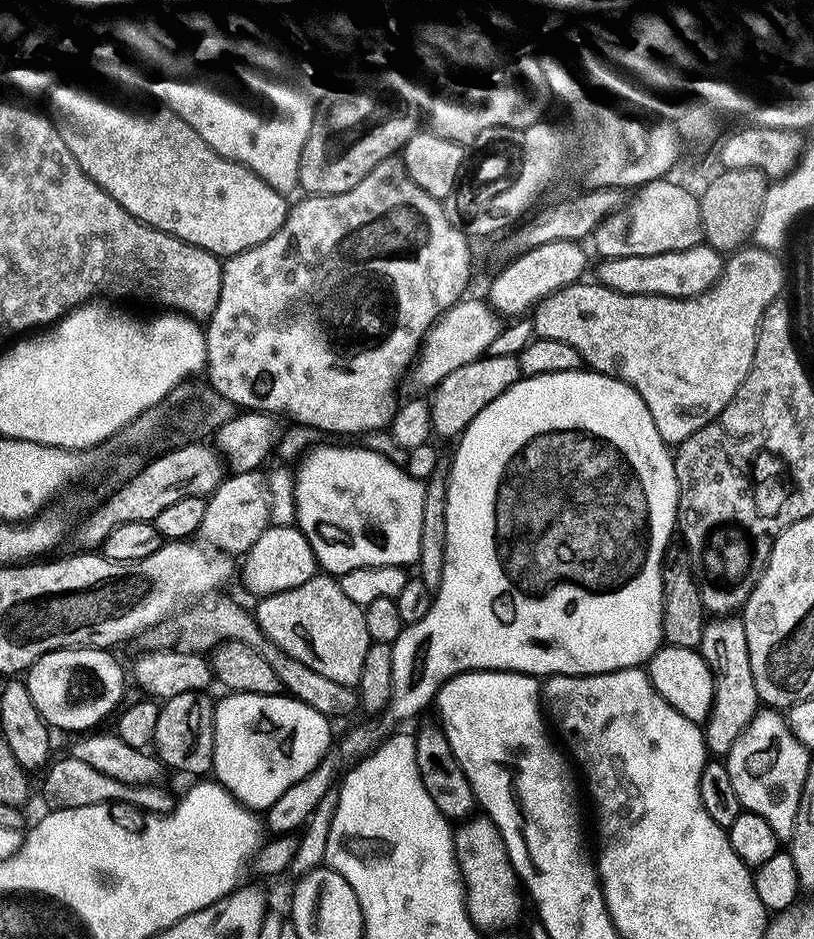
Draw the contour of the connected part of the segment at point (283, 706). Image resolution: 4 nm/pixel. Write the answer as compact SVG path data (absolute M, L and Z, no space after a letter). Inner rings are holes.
M228 692L224 694L221 700L217 699L214 704L214 762L212 763L212 772L215 779L235 800L239 800L244 807L253 810L267 810L274 802L277 802L280 795L286 793L290 786L294 786L295 783L301 782L307 775L310 775L323 762L324 757L329 755L331 748L328 747L331 744L333 747L334 736L332 740L332 728L328 724L331 724L329 717L318 714L318 710L306 706L302 701L296 700L287 694L263 696L253 692Z

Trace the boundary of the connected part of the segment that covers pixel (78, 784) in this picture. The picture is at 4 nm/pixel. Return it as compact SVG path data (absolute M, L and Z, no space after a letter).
M65 758L65 760L53 759L43 776L44 792L48 795L48 800L52 803L53 809L119 802L133 805L145 812L163 814L172 811L174 807L174 796L171 796L164 789L164 786L139 788L137 784L123 784L114 778L106 778L106 774L94 770L94 766L86 766L86 762L78 762L71 758Z

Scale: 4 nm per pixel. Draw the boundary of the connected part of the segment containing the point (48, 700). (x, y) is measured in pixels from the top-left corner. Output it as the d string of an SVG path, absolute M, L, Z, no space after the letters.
M63 648L42 654L42 658L33 662L26 673L26 683L34 706L38 706L38 714L42 714L49 726L76 732L72 734L84 734L99 729L103 725L100 723L121 707L126 668L112 655L103 648Z

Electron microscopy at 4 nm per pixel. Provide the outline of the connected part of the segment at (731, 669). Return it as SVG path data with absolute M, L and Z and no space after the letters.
M722 612L716 618L711 617L706 622L706 634L702 651L714 666L720 679L720 714L718 733L725 742L735 740L748 721L749 716L758 707L758 693L754 674L750 674L750 654L746 646L746 630L743 615L736 616Z

